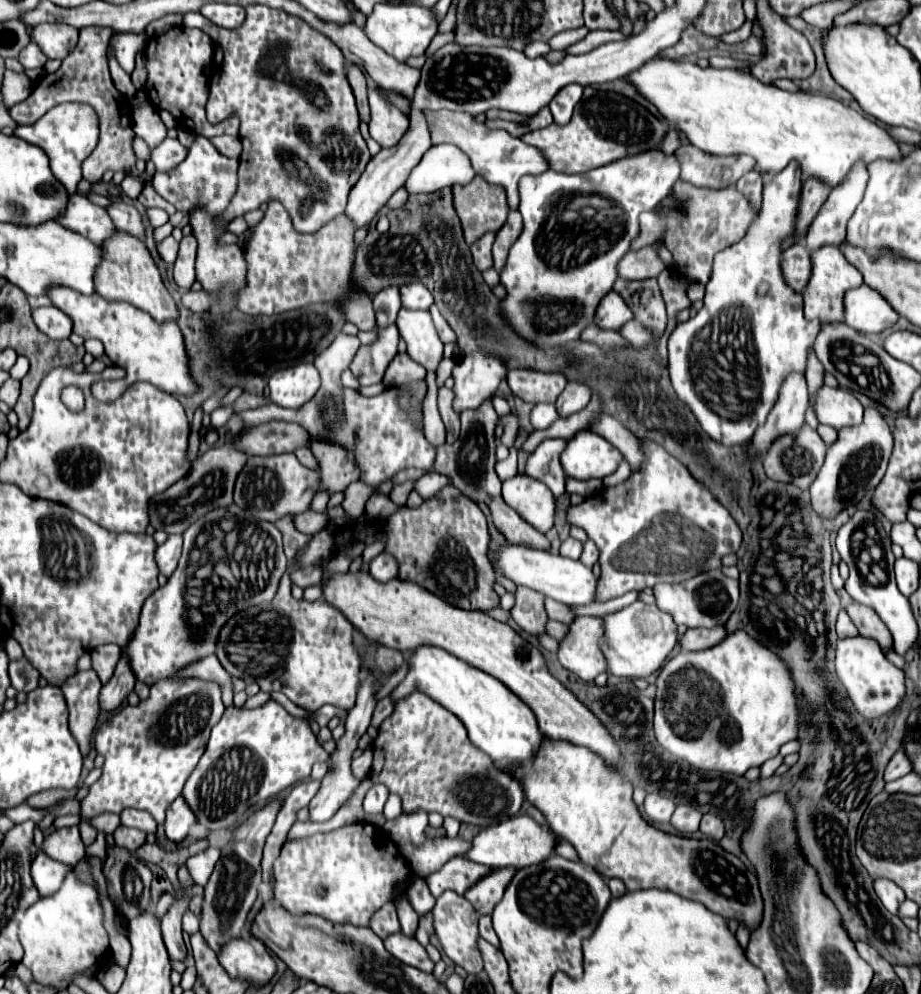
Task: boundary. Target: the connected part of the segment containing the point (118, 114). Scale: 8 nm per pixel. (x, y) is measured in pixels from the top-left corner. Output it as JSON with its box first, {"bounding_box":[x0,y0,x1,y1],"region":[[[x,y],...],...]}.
{"bounding_box":[11,27,139,183],"region":[[[85,27],[79,31],[79,41],[77,47],[63,59],[63,65],[59,67],[57,73],[45,75],[33,89],[33,93],[11,107],[11,117],[19,123],[19,125],[31,125],[37,119],[41,119],[41,115],[45,115],[45,109],[53,109],[59,103],[89,103],[97,117],[99,117],[99,143],[95,147],[95,151],[89,155],[89,159],[83,163],[83,177],[89,183],[99,183],[103,173],[107,169],[111,171],[119,171],[125,169],[127,175],[139,175],[135,171],[135,153],[131,149],[131,141],[135,137],[133,129],[131,129],[131,115],[127,113],[127,101],[123,99],[123,95],[113,87],[111,75],[109,75],[109,67],[107,67],[107,57],[105,57],[105,49],[109,45],[109,37],[111,37],[111,29],[107,27]]]}

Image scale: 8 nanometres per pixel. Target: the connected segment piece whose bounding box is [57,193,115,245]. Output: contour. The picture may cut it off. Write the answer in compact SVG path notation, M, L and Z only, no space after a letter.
M71 195L69 207L63 217L57 219L63 227L85 235L87 239L101 245L115 233L115 225L105 207L91 203L85 195Z

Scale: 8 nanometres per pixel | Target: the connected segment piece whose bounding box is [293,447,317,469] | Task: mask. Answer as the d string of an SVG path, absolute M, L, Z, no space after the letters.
M309 447L295 449L293 453L299 457L299 461L301 461L305 467L309 467L309 469L317 469L317 461L315 461L315 457L313 457L313 453L311 453Z

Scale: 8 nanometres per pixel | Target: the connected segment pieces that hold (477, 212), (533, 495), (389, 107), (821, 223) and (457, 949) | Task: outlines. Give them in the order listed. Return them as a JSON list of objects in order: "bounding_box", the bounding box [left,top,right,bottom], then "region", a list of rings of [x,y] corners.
[{"bounding_box":[453,177,509,245],"region":[[[475,177],[467,185],[453,185],[455,209],[459,213],[465,241],[471,245],[487,231],[499,231],[507,219],[509,207],[501,187]]]},{"bounding_box":[503,475,555,533],"region":[[[515,475],[503,483],[503,499],[537,531],[545,533],[553,527],[555,497],[541,481],[527,475]]]},{"bounding_box":[369,87,409,147],"region":[[[379,87],[369,89],[369,107],[371,107],[371,121],[369,133],[381,147],[393,147],[405,135],[409,127],[409,117],[405,111],[397,109]]]},{"bounding_box":[805,163,869,249],"region":[[[857,163],[851,169],[849,177],[829,193],[827,201],[823,203],[821,211],[817,213],[815,221],[809,225],[809,231],[805,235],[805,245],[809,249],[843,243],[847,221],[851,219],[863,197],[867,177],[869,175],[865,165]]]},{"bounding_box":[433,891,483,973],"region":[[[445,891],[439,899],[437,899],[437,905],[433,907],[433,929],[435,929],[435,937],[441,945],[441,951],[457,965],[461,965],[467,973],[477,973],[483,969],[483,961],[481,961],[481,953],[477,949],[477,937],[479,937],[479,931],[477,931],[477,911],[473,909],[473,905],[453,893],[453,891]]]}]

